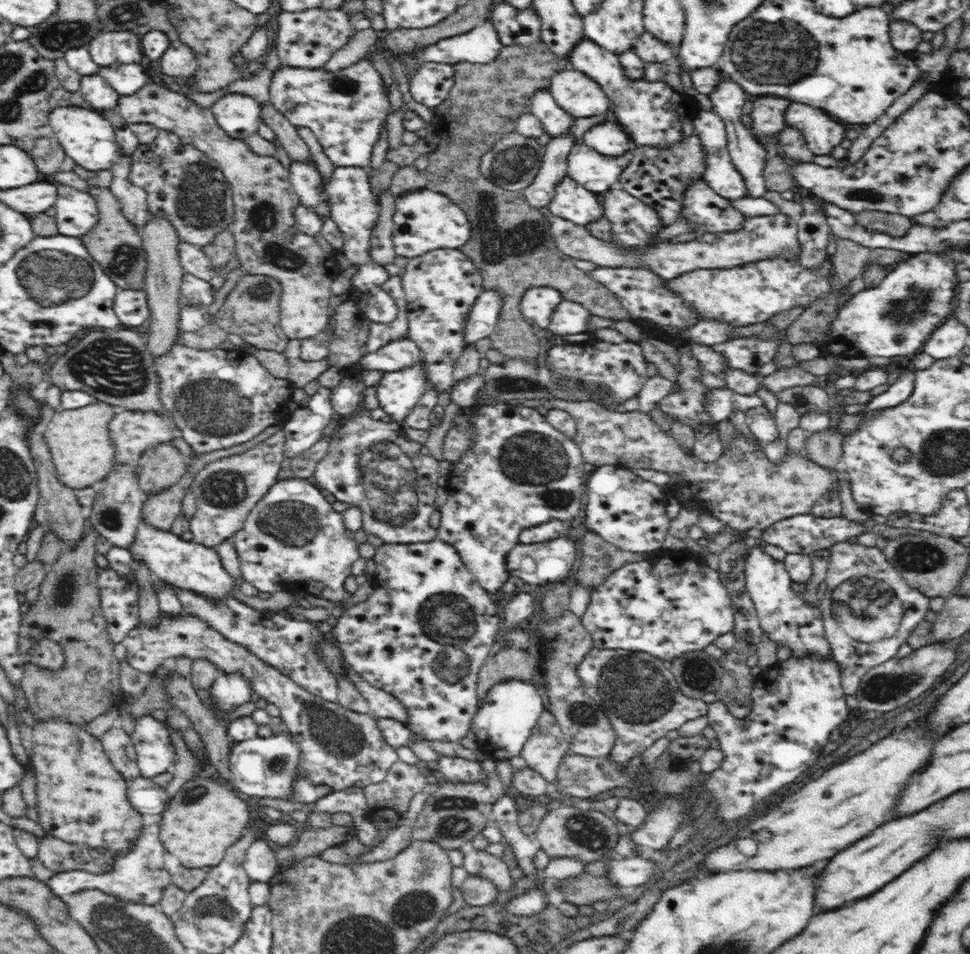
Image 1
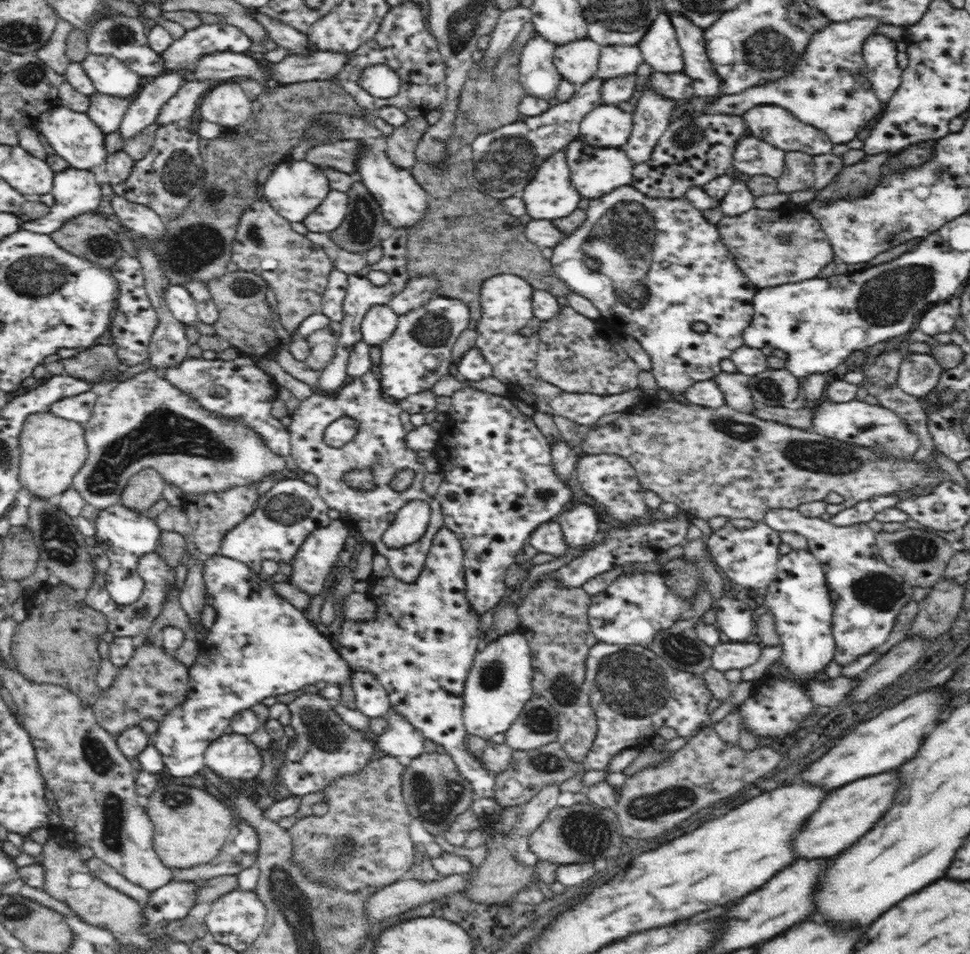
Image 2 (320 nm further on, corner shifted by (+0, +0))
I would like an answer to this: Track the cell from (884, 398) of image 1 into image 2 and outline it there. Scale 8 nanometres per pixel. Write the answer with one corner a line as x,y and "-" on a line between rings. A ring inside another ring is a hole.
907,352
903,354
896,383
898,388
918,401
935,390
943,370
931,354

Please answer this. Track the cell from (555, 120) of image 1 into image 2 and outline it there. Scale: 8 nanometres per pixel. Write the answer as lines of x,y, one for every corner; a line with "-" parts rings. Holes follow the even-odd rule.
538,31
526,42
519,57
519,81
523,89
536,98
555,98
560,81
564,80
553,63
555,44

